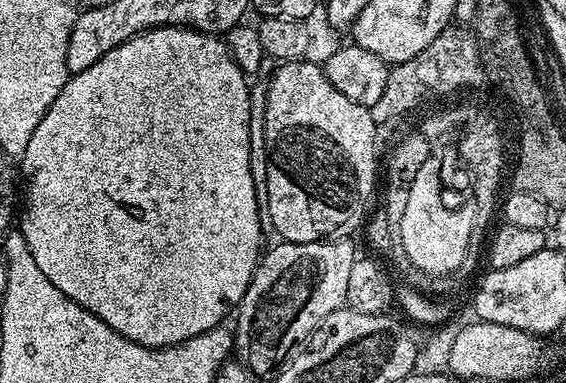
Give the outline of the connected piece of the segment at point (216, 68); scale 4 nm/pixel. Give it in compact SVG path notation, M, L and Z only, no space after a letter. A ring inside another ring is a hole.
M149 28L147 32L128 38L128 42L108 50L108 54L92 62L88 70L73 73L64 90L56 94L56 102L52 102L44 118L40 118L40 126L36 126L28 141L28 150L24 150L20 157L23 170L30 172L30 181L26 184L26 209L20 212L20 231L24 242L28 242L28 250L32 250L32 258L36 258L36 266L40 266L44 278L48 278L60 294L72 298L72 302L96 314L100 322L112 326L112 330L145 348L171 348L173 344L183 344L188 338L196 338L223 323L227 319L225 316L237 309L254 271L258 269L264 248L264 223L258 214L249 165L251 85L246 80L247 73L236 66L225 39L209 32L199 32L196 28Z

